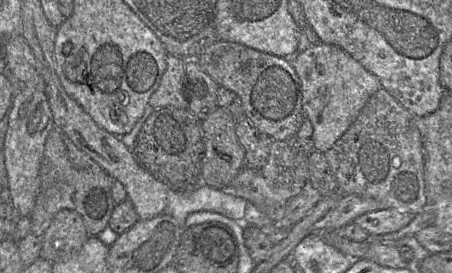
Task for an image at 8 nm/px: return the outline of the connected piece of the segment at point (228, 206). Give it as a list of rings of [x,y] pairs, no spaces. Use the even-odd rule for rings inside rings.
[[[203,185],[196,191],[187,193],[168,189],[165,213],[171,215],[182,227],[191,213],[200,211],[219,213],[243,222],[246,205],[247,200],[235,196],[228,190],[217,190]]]

